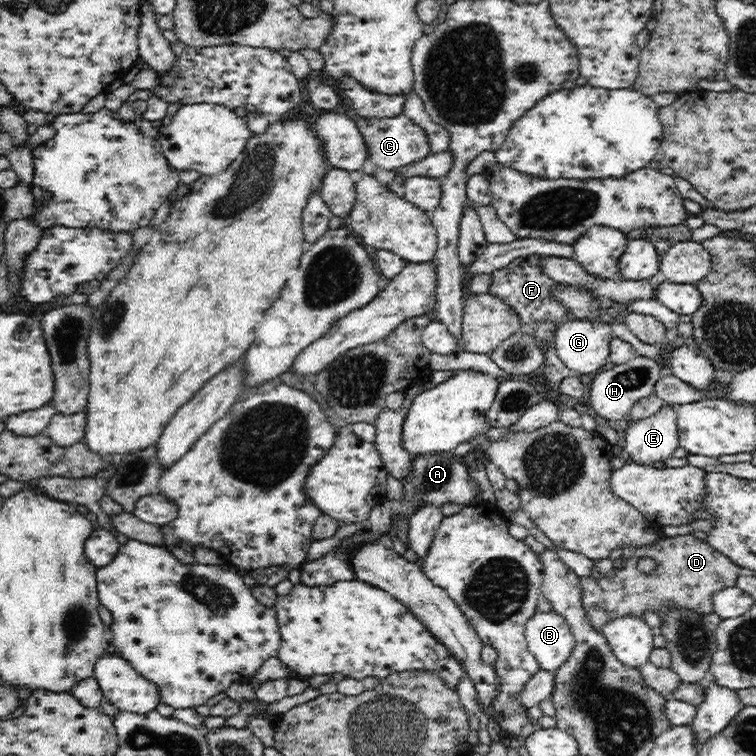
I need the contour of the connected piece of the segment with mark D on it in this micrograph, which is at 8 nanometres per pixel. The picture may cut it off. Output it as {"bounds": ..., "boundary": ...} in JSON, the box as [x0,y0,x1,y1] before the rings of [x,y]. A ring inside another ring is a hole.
{"bounds":[581,534,745,631],"boundary":[[[692,534],[663,537],[652,545],[636,547],[625,566],[614,568],[608,575],[581,577],[582,607],[588,613],[589,622],[598,631],[612,618],[622,618],[623,615],[643,618],[646,612],[658,614],[670,606],[712,614],[714,607],[711,601],[714,594],[733,587],[743,573],[745,571],[741,566],[714,550],[708,542],[694,538]],[[644,556],[653,558],[657,564],[651,574],[642,573],[637,567],[638,560]]]}

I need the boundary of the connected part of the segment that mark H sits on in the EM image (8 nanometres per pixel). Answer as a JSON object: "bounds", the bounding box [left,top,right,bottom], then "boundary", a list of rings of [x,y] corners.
{"bounds":[586,355,665,421],"boundary":[[[642,355],[632,357],[625,363],[615,365],[612,369],[599,371],[590,385],[590,395],[586,410],[608,420],[620,421],[632,410],[634,403],[654,392],[656,382],[665,370],[656,359]]]}

